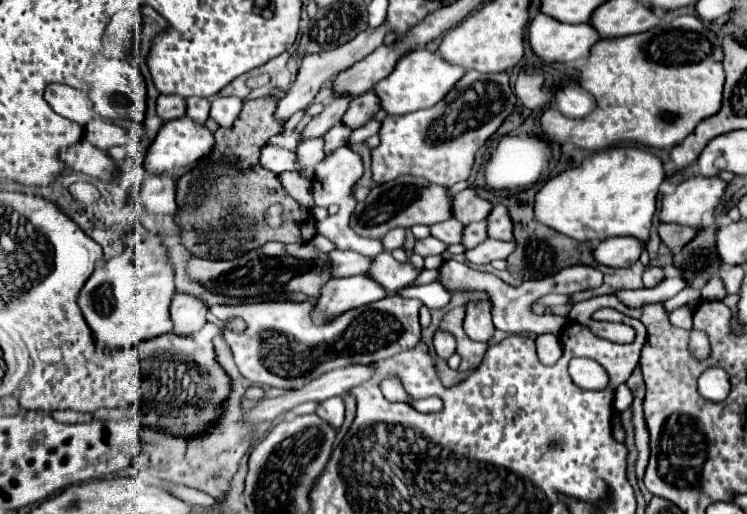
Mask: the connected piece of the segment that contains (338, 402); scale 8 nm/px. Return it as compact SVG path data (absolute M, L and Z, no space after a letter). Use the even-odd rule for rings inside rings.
M337 396L322 401L316 409L316 414L335 429L340 428L345 417L343 399Z

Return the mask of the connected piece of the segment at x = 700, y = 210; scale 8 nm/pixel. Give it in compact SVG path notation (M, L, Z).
M695 175L679 183L673 195L663 197L663 209L659 211L659 221L699 227L703 215L719 207L725 189L727 181L719 177Z

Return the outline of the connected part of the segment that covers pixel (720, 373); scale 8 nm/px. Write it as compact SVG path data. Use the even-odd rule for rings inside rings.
M709 367L699 377L699 393L709 401L723 401L731 391L731 383L725 369Z

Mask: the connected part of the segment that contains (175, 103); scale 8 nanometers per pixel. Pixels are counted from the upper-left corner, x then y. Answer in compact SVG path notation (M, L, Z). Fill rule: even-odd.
M159 95L157 99L157 115L163 121L171 121L171 119L179 119L185 115L187 103L185 97L175 97L175 95Z

